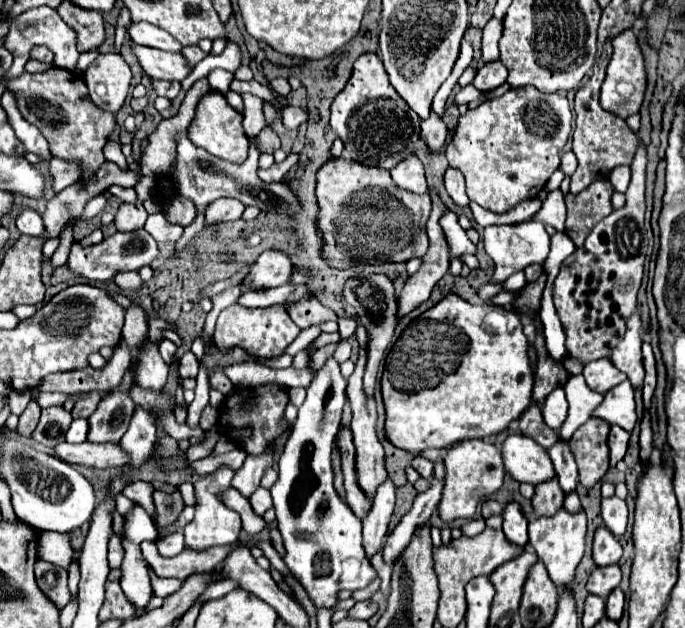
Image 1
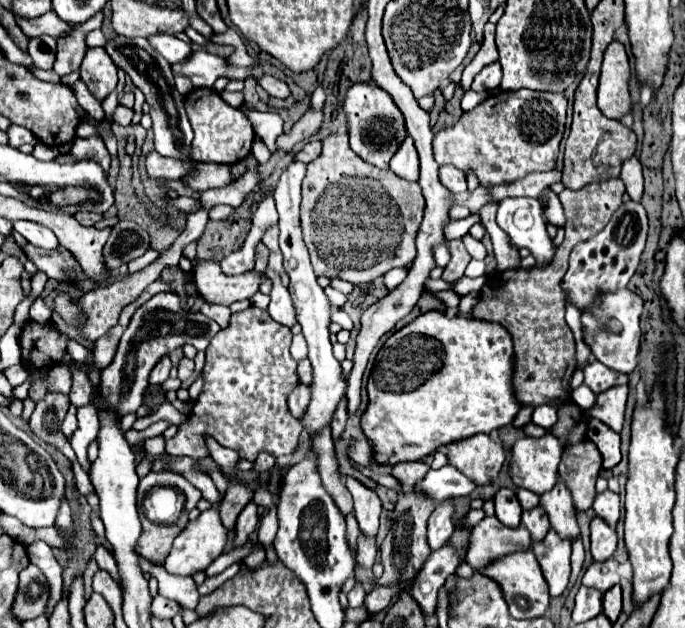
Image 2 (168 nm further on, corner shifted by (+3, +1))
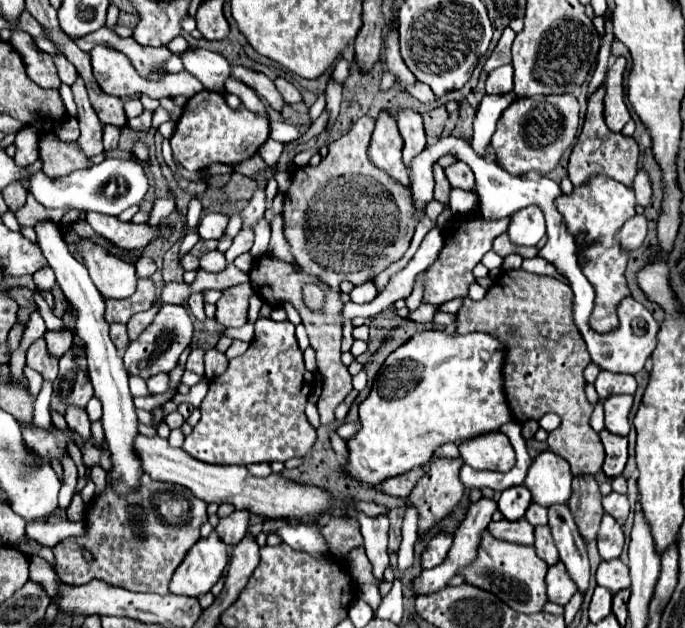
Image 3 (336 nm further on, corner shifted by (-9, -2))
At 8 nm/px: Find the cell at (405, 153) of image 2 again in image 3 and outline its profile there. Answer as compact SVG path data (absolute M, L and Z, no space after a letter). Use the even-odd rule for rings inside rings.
M416 111L398 113L398 127L404 137L404 163L410 165L416 155L426 149L426 133L422 125L422 117Z

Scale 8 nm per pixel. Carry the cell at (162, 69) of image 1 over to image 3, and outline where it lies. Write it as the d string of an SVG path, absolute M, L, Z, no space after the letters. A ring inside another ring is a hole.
M232 65L230 77L246 83L248 87L252 87L272 109L280 111L284 107L284 101L280 99L280 93L276 91L274 83L264 73L254 71L254 69L248 69L248 67L242 67L242 65Z

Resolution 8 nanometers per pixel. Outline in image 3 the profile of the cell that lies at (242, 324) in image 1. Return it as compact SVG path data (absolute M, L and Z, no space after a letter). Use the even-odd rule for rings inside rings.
M258 317L254 323L254 339L248 351L240 357L228 359L228 369L212 379L208 395L204 397L200 411L202 419L184 439L182 449L204 463L272 463L288 461L292 457L304 457L316 443L316 429L308 423L304 415L304 405L314 383L314 373L306 371L302 351L294 335L294 323L290 321L272 321Z

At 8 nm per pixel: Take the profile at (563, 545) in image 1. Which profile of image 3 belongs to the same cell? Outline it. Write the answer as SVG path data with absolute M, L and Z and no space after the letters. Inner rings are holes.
M558 561L548 569L546 585L548 585L548 601L558 605L566 605L570 597L576 593L576 583L570 579L562 561Z

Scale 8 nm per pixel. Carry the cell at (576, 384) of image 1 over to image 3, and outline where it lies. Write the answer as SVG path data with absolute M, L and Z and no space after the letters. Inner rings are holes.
M542 451L530 465L524 485L532 493L532 501L542 507L566 503L570 499L572 471L566 459L552 451Z

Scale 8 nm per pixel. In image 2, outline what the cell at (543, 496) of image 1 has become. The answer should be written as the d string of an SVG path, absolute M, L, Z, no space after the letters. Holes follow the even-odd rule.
M540 506L522 512L522 524L528 528L528 532L530 532L530 536L532 536L532 542L544 540L544 536L546 536L548 530L550 530L548 516L546 516L546 512L544 512Z

